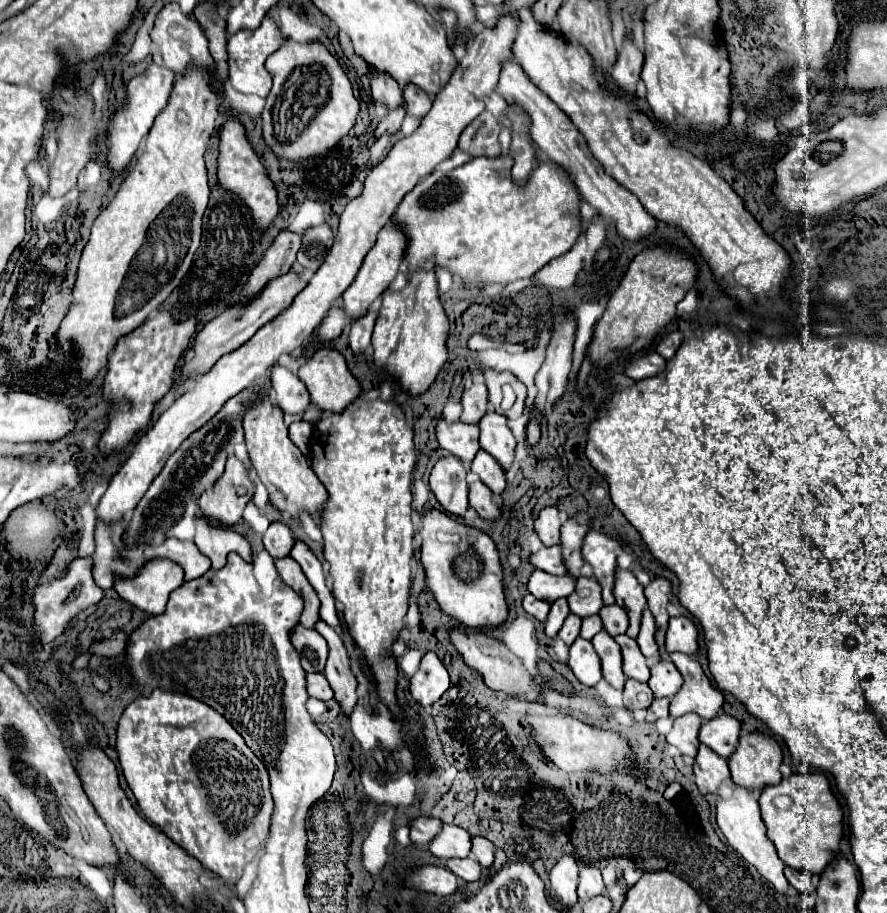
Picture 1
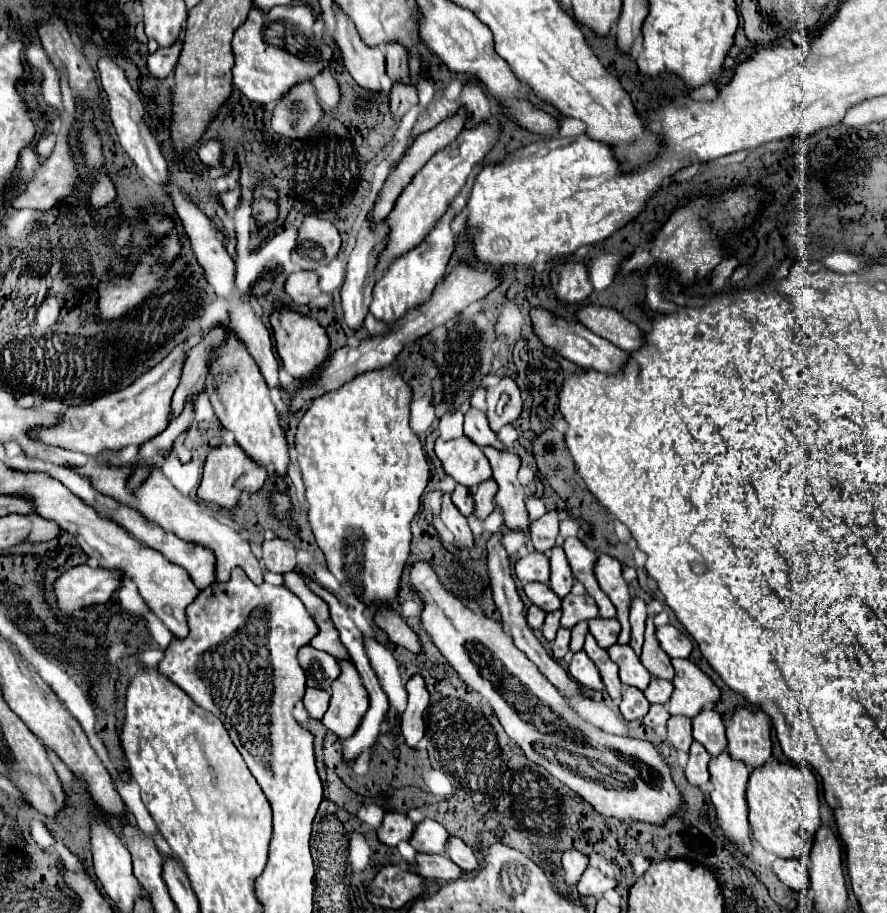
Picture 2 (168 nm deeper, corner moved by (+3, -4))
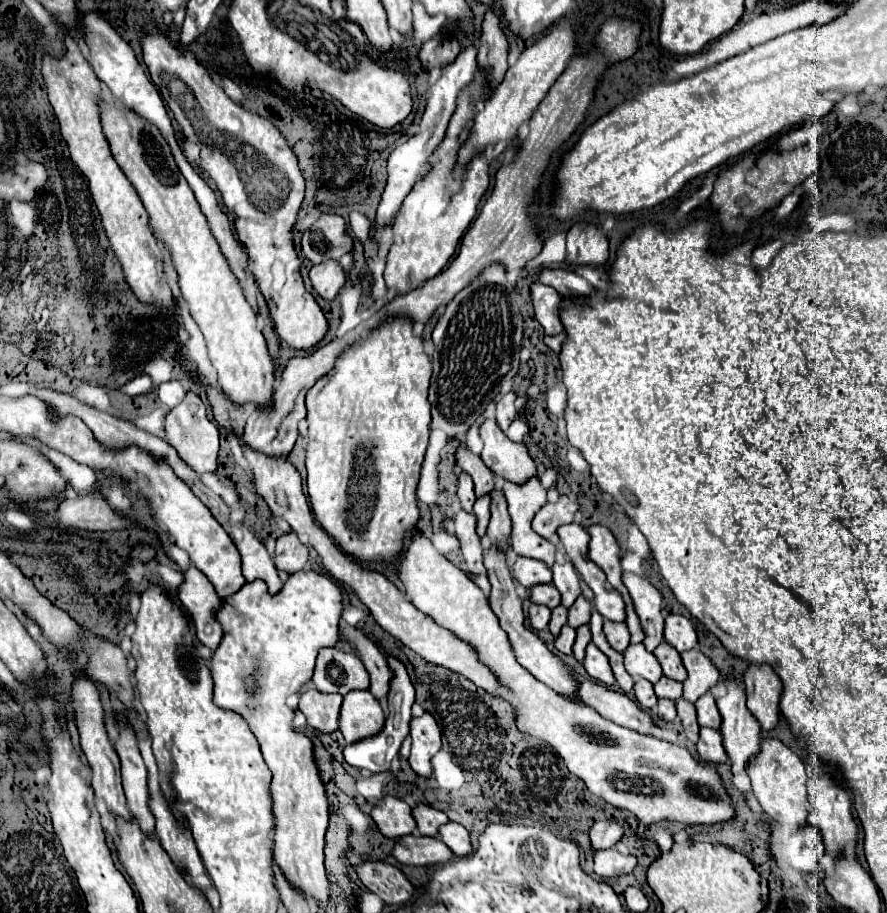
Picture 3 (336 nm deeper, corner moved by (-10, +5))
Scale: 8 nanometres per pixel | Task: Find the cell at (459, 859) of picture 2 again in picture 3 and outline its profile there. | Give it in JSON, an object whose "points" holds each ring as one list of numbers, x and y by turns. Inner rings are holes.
{"points":[[446,823,442,825,442,829,438,831,438,839,442,839,442,843,456,855,456,857,464,857,472,851,472,845,470,845,470,835,468,831,458,825,458,823]]}

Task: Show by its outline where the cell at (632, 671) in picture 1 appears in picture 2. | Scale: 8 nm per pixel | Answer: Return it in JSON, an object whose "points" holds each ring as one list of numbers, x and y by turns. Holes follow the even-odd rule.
{"points":[[613,644,607,652,613,658,613,662,619,666,619,678,623,684,635,686,639,690,645,690,649,686,651,674,649,674,649,670,645,670,643,662,639,660,639,656,633,652,633,648,629,644,625,644,625,646]]}

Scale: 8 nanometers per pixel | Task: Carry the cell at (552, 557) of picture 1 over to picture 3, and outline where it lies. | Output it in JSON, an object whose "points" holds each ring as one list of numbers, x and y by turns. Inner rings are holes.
{"points":[[518,557,512,565,512,577,526,589,540,585,540,583,552,583,552,571,536,559]]}

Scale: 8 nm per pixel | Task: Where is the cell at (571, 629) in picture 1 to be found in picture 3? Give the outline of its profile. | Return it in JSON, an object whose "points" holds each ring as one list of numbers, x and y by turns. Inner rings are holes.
{"points":[[568,625,562,627,562,633,556,637,554,641,554,647,564,653,564,655,572,655,572,645,574,645,574,639,576,639,576,631]]}

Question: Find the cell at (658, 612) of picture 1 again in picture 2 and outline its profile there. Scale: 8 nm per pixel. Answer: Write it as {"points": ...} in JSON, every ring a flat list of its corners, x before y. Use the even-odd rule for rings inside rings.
{"points":[[653,616,647,618,647,630,645,630,645,646,643,646,643,654,641,654,641,662,645,662,645,668,659,678,673,678,673,666,671,666,671,658,665,654,665,650,661,650,657,638,655,638,655,624,653,624]]}

